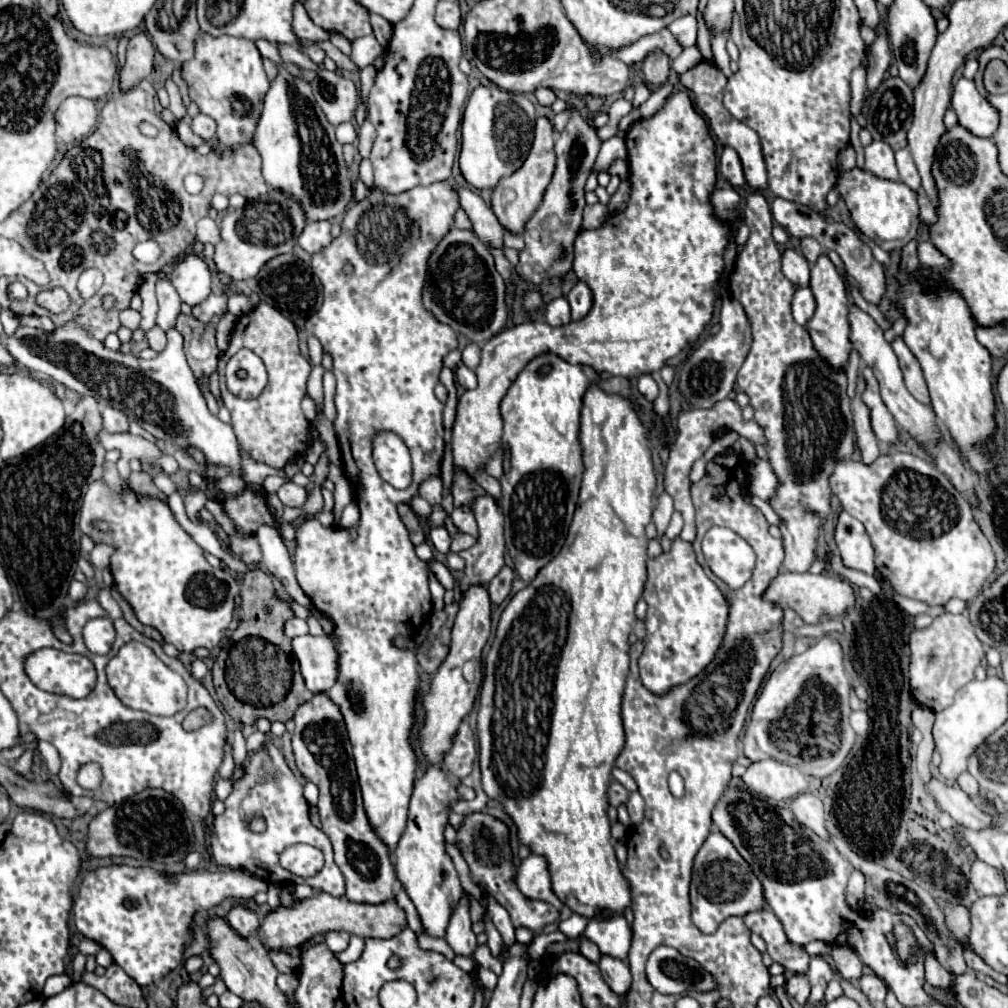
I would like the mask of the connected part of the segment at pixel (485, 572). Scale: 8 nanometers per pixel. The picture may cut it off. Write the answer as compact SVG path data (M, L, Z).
M484 493L482 497L476 497L472 501L470 509L476 515L480 537L478 537L478 542L471 549L459 553L466 563L466 569L464 569L466 575L462 579L462 589L466 589L466 585L472 584L488 585L490 579L504 565L504 513L502 513L502 507L498 505L498 501L490 493Z

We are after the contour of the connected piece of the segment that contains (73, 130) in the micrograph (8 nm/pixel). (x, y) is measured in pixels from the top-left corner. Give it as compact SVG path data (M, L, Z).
M68 97L56 111L56 135L64 143L82 141L96 127L98 109L92 99Z

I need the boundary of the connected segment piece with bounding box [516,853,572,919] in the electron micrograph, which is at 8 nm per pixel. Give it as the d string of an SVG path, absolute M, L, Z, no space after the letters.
M532 853L530 857L526 857L522 861L522 865L518 867L516 883L518 883L518 889L526 897L530 897L530 899L542 899L546 903L552 903L558 909L558 913L560 913L562 919L568 919L572 915L572 911L552 891L550 869L548 869L548 861L546 861L544 855Z

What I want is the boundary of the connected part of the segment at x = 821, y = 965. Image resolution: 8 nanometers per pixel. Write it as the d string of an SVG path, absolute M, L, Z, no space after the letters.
M824 957L810 959L810 969L808 969L808 979L812 987L812 995L808 1001L810 1005L816 1005L824 997L824 989L832 977L834 977L834 969L830 967L830 963Z

